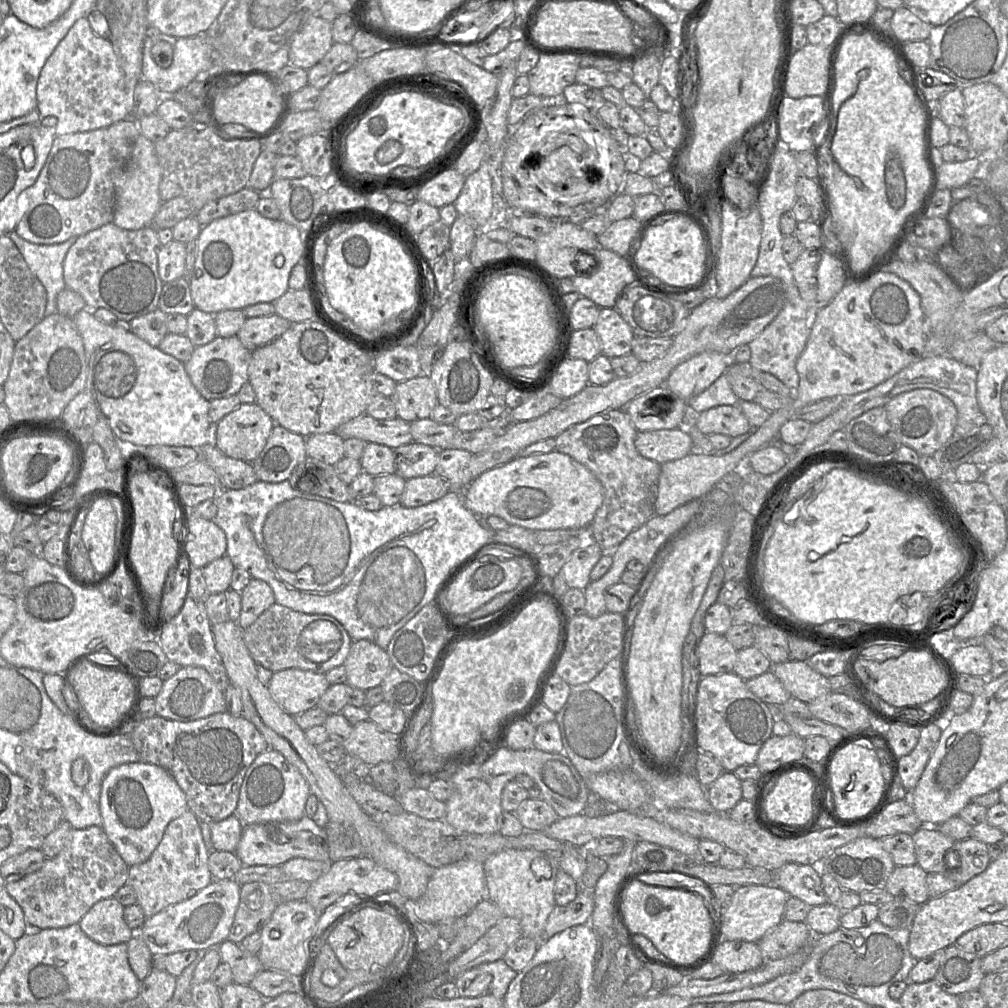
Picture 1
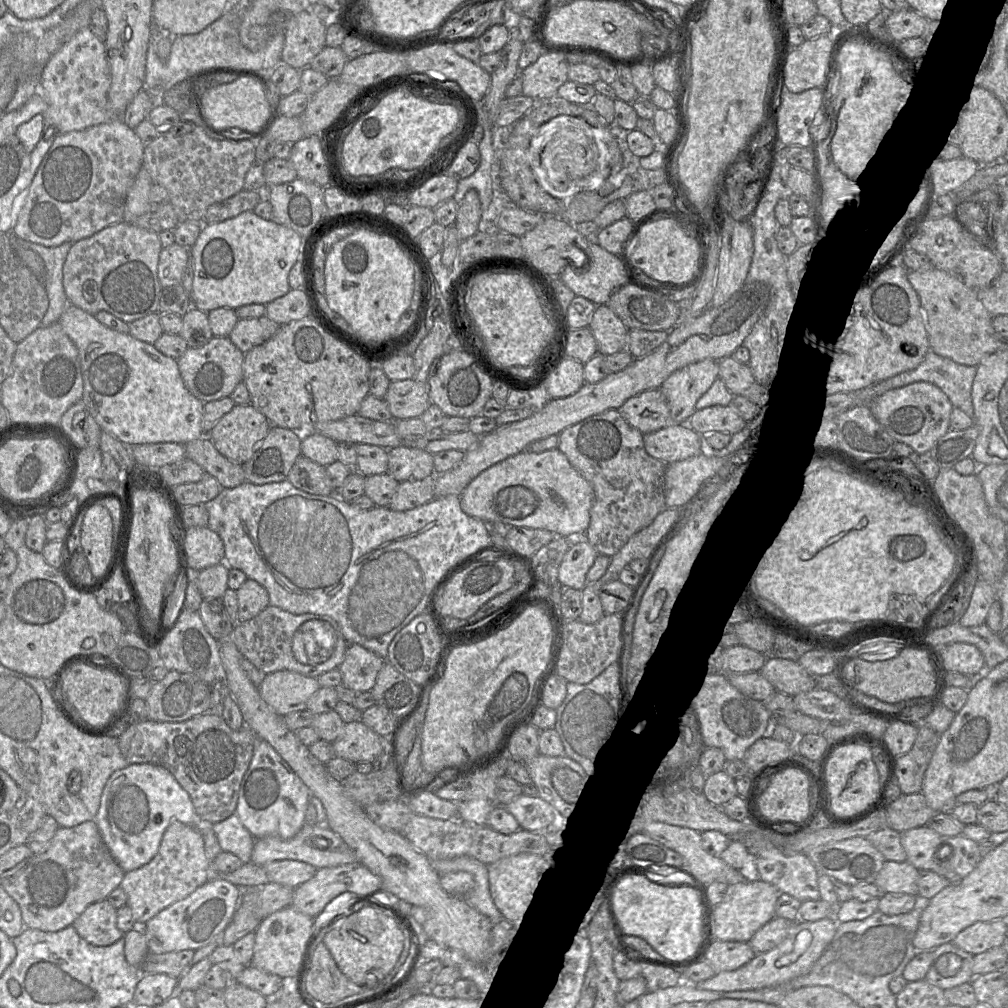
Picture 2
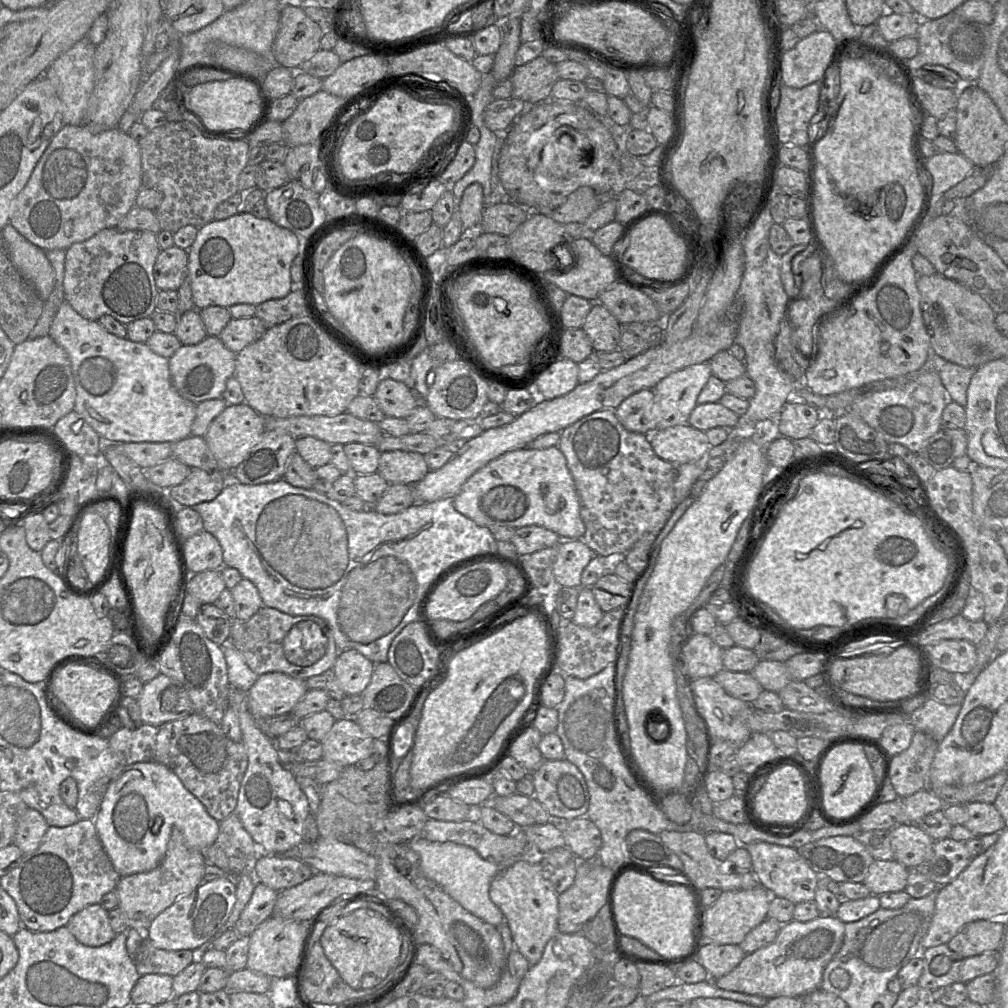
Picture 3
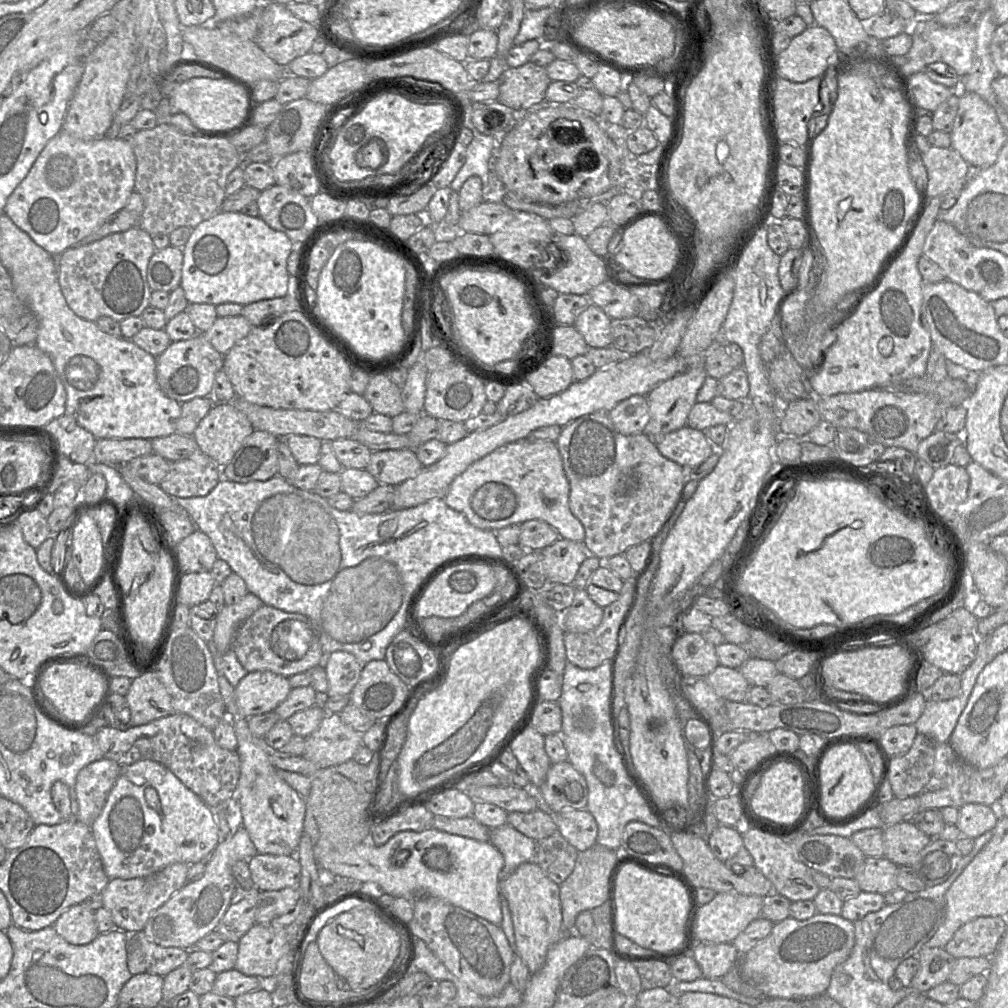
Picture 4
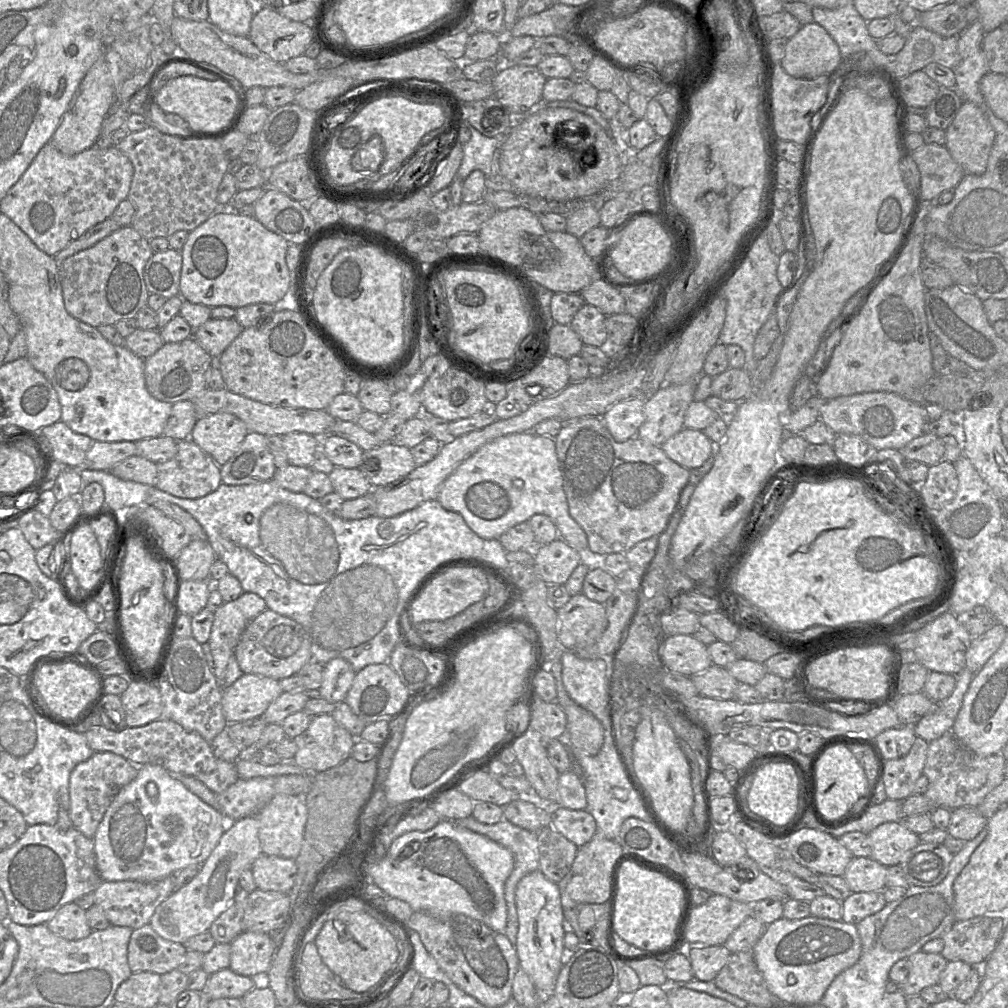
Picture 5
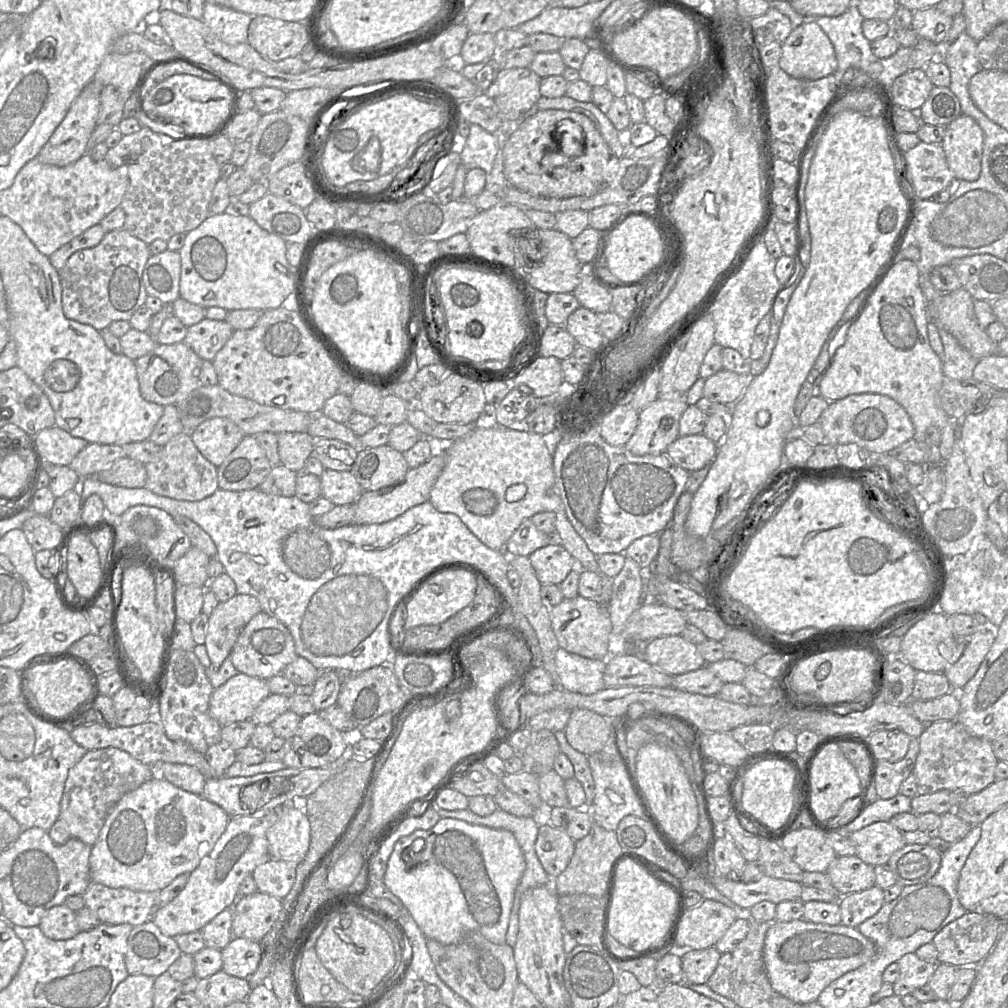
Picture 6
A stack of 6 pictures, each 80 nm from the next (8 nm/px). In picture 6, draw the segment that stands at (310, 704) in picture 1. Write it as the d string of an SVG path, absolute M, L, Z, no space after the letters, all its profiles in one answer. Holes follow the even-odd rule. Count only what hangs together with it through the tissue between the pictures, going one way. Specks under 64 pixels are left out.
M237 673L223 685L214 689L209 700L209 712L221 726L249 720L258 705L270 694L267 680Z

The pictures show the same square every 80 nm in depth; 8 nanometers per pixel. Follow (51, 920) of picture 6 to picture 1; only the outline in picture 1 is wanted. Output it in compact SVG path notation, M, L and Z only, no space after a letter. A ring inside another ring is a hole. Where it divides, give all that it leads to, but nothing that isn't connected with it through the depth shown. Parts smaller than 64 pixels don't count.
M113 897L101 900L82 917L79 925L90 939L99 944L128 943L135 931L124 920L124 908Z

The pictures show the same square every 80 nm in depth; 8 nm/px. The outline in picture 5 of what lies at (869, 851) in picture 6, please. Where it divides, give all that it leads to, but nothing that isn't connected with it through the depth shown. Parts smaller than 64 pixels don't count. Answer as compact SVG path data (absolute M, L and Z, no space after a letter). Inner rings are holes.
M886 822L868 833L872 853L870 858L885 867L898 865L904 854L918 846L919 835L900 822Z

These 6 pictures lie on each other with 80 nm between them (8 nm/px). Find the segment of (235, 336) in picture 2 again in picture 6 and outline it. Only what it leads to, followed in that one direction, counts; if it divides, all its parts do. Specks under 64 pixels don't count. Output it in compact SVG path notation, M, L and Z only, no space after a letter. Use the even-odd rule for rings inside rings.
M204 318L189 326L185 342L203 360L213 360L230 339L234 328L225 320Z

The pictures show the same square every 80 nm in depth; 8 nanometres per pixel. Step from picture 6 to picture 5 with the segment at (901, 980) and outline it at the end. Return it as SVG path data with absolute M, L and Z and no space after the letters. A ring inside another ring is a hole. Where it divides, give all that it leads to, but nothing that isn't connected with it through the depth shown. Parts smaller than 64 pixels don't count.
M922 952L912 954L907 958L910 970L907 980L900 985L900 991L907 997L919 996L921 990L938 984L948 961L941 954Z

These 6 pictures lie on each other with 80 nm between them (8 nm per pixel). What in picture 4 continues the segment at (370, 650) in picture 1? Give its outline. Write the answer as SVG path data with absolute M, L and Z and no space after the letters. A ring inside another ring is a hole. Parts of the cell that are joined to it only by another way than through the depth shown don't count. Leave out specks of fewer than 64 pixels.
M335 651L324 656L321 665L328 680L328 697L349 696L359 680L363 666L357 658L345 651Z

